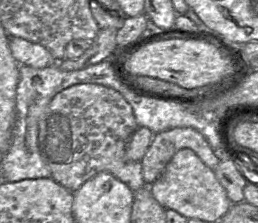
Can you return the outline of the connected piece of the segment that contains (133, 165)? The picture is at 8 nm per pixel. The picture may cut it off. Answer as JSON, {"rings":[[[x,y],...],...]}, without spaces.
{"rings":[[[77,84],[57,93],[39,120],[38,148],[55,182],[72,193],[100,172],[109,172],[133,192],[145,185],[140,162],[126,158],[126,145],[138,128],[132,107],[112,88]]]}

